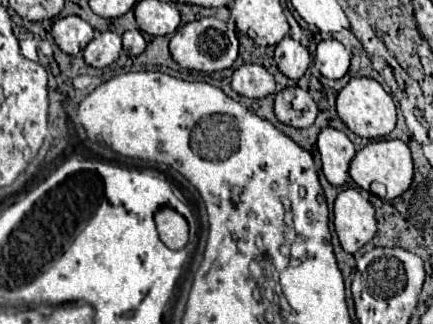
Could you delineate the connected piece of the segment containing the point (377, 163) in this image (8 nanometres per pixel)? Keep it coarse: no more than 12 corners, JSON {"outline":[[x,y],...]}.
{"outline":[[374,141],[354,155],[348,175],[368,191],[384,183],[386,199],[410,187],[406,143]]}

